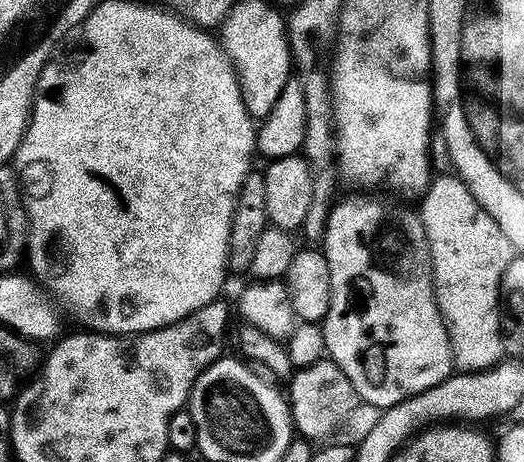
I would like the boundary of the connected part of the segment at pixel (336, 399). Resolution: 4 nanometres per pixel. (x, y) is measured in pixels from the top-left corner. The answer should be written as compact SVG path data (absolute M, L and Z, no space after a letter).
M323 359L309 365L304 369L299 369L293 374L295 377L290 381L290 393L288 389L288 400L290 402L290 420L297 436L309 443L326 443L338 433L338 428L349 419L354 413L354 408L360 405L358 392L352 387L348 375L340 371L340 367L335 361Z

